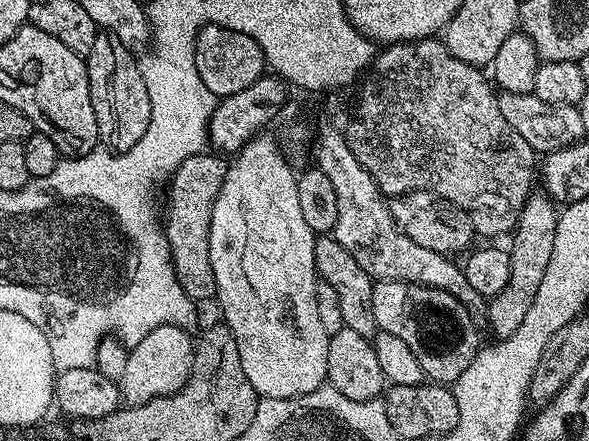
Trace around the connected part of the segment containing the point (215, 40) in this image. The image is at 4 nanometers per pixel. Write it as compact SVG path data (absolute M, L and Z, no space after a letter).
M203 25L196 36L194 47L194 63L198 67L198 75L202 83L218 99L238 95L238 91L246 91L250 83L265 76L265 46L251 32L242 29L227 29L221 25Z

